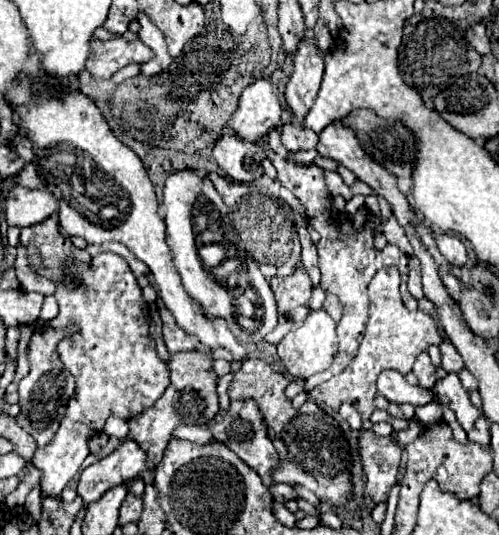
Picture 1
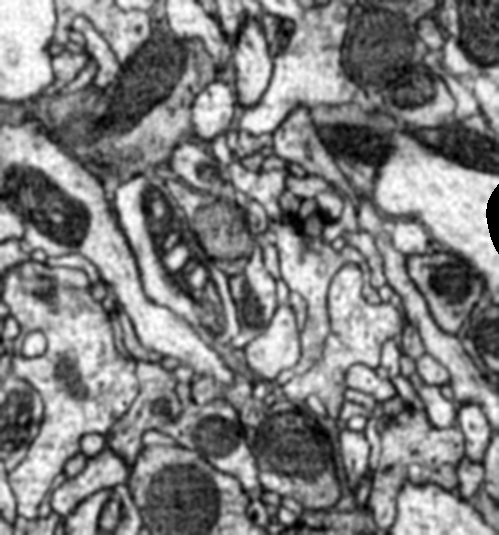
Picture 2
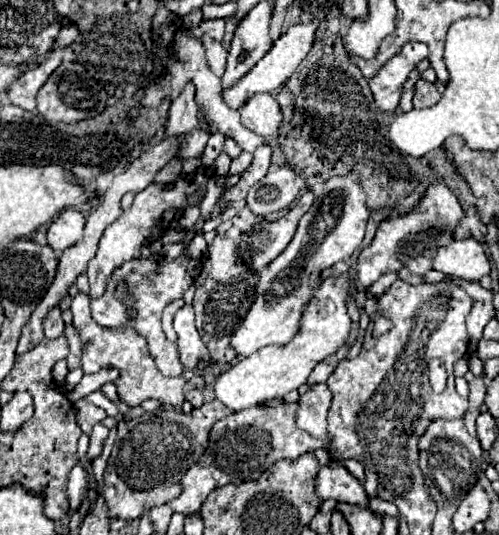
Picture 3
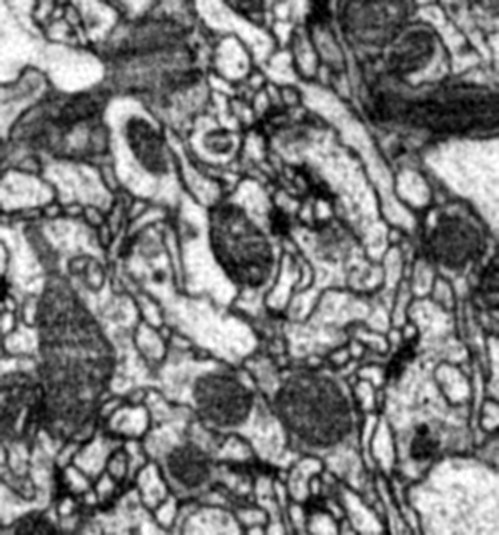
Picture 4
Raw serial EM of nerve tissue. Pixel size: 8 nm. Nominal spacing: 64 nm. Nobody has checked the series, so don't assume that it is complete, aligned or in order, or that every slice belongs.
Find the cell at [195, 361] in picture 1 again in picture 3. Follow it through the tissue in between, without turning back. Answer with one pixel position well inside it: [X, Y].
[312, 406]

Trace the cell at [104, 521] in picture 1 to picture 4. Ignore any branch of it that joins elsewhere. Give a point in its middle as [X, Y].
[92, 459]

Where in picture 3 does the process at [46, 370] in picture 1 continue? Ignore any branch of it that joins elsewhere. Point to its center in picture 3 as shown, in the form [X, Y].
[450, 459]

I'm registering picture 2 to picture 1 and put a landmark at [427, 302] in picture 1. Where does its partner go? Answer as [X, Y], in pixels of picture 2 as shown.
[390, 294]

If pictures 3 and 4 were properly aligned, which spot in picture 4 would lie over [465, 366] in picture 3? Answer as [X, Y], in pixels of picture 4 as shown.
[5, 297]

